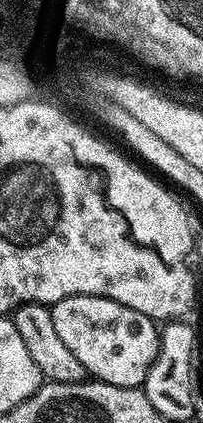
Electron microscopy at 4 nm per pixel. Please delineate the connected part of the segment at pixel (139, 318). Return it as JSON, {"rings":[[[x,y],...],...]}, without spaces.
{"rings":[[[66,295],[61,301],[50,304],[53,329],[57,329],[57,337],[65,341],[65,345],[73,352],[73,357],[85,365],[88,376],[100,383],[117,385],[118,387],[142,388],[150,367],[159,353],[160,328],[156,320],[145,313],[137,313],[137,309],[129,309],[112,299],[100,295]]]}

